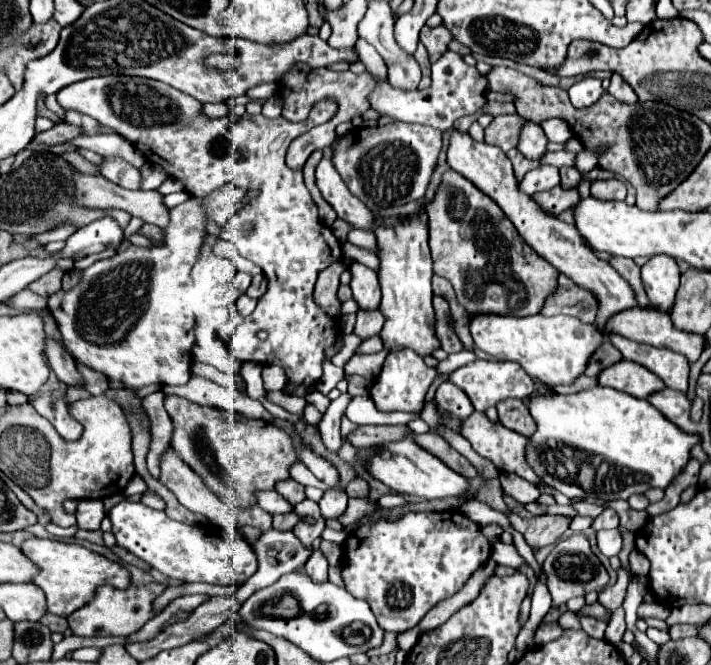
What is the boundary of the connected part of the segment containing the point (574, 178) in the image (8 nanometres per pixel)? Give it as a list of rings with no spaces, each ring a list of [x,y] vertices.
[[[561,167],[561,187],[563,189],[575,189],[581,181],[581,175],[573,167]]]

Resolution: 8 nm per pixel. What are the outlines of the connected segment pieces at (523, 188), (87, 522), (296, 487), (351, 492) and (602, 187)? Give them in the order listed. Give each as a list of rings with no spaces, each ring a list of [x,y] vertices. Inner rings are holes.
[[[539,165],[519,181],[519,191],[533,195],[539,191],[549,191],[557,185],[559,185],[559,169],[553,165]]]
[[[83,499],[77,507],[77,527],[81,529],[99,529],[101,519],[105,517],[105,507],[101,499]]]
[[[293,479],[277,482],[275,490],[283,495],[293,506],[306,499],[304,486]]]
[[[355,475],[353,477],[353,481],[349,481],[349,485],[347,485],[347,497],[367,497],[369,495],[369,483],[367,483],[367,479],[363,479],[363,477],[359,477],[359,475]]]
[[[607,179],[607,181],[593,181],[591,183],[591,195],[595,199],[603,199],[603,201],[621,201],[625,199],[627,191],[625,191],[625,183],[619,179]]]

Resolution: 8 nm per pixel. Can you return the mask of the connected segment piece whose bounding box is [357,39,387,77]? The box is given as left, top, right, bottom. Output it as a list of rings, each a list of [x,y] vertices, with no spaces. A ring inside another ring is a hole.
[[[359,39],[357,41],[357,53],[359,53],[359,59],[361,63],[375,75],[375,77],[381,77],[385,71],[385,61],[381,61],[381,55],[373,49],[373,45],[369,45],[367,41]]]

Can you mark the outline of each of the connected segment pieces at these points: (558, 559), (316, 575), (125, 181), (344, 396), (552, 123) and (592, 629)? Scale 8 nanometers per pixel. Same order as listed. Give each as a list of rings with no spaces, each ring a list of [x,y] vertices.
[[[575,533],[569,539],[559,541],[553,547],[553,551],[547,555],[543,569],[547,573],[547,587],[553,595],[553,607],[565,605],[569,599],[583,597],[589,591],[601,591],[609,581],[609,573],[589,549],[589,541],[583,533]]]
[[[313,551],[313,555],[307,559],[305,571],[315,583],[327,581],[327,559],[323,557],[321,551]]]
[[[111,157],[103,161],[103,165],[99,167],[101,175],[125,189],[139,189],[141,187],[141,173],[139,169],[133,169],[129,165],[125,165],[125,161],[113,161]]]
[[[341,393],[337,399],[331,401],[331,405],[327,407],[321,423],[319,423],[319,431],[321,431],[321,437],[323,437],[323,443],[327,449],[331,451],[339,451],[341,447],[341,435],[339,435],[339,423],[341,423],[341,417],[349,405],[353,397],[349,393]]]
[[[549,119],[549,121],[543,121],[541,123],[547,139],[551,143],[565,143],[567,139],[573,137],[569,125],[565,125],[565,121],[557,121],[557,119]]]
[[[580,616],[579,621],[582,629],[591,637],[603,639],[607,624],[601,620],[588,616]]]

